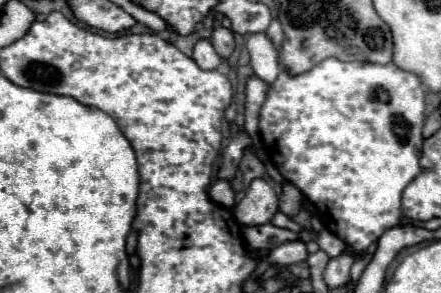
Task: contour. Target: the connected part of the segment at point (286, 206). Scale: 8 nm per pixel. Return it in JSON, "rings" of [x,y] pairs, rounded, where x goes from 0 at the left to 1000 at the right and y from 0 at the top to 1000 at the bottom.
{"rings":[[[655,621],[642,635],[642,669],[633,676],[633,717],[655,744],[664,744],[683,717],[683,655]]]}

